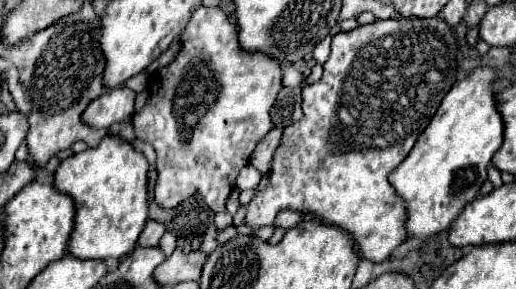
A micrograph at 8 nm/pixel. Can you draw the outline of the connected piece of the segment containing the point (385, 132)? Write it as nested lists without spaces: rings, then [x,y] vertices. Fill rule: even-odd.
[[[441,16],[375,20],[335,34],[331,56],[323,68],[323,78],[303,88],[303,118],[283,130],[281,146],[269,170],[269,186],[249,202],[245,224],[251,228],[273,226],[277,214],[287,208],[313,212],[323,222],[349,232],[361,256],[371,262],[383,262],[407,240],[407,202],[389,184],[389,174],[407,158],[443,96],[457,82],[455,32]],[[417,46],[419,66],[411,64]]]

